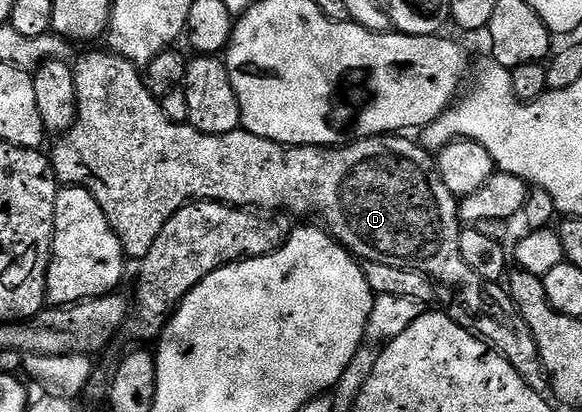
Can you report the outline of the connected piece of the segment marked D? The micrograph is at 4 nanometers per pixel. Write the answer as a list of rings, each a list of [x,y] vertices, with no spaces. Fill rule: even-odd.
[[[110,49],[91,51],[88,55],[81,56],[79,60],[74,60],[73,66],[75,69],[75,84],[77,85],[77,117],[75,118],[75,124],[54,140],[55,148],[49,151],[51,168],[54,169],[55,177],[59,180],[60,184],[69,187],[83,187],[89,193],[93,193],[97,205],[101,205],[109,225],[117,233],[117,237],[123,246],[123,254],[128,260],[143,260],[149,253],[149,249],[153,249],[153,241],[157,241],[157,236],[161,233],[161,229],[165,229],[165,221],[169,221],[169,217],[173,217],[173,213],[180,211],[186,203],[210,201],[212,203],[230,203],[232,207],[244,209],[260,209],[259,207],[264,207],[267,210],[264,212],[286,213],[291,217],[296,217],[295,215],[316,215],[320,219],[316,220],[330,233],[331,238],[336,239],[342,247],[347,248],[352,255],[360,260],[368,263],[381,261],[385,265],[397,265],[398,267],[417,269],[421,273],[430,275],[436,284],[443,286],[444,283],[445,286],[459,291],[459,304],[453,309],[450,308],[449,311],[451,318],[456,319],[466,331],[473,332],[474,335],[491,344],[494,350],[505,357],[505,361],[509,361],[509,365],[513,365],[513,369],[517,369],[517,373],[521,373],[521,377],[525,381],[525,385],[529,385],[529,389],[533,389],[541,396],[548,394],[549,380],[543,369],[541,353],[537,347],[537,341],[533,341],[533,333],[529,329],[529,325],[525,325],[525,317],[521,317],[521,313],[517,309],[515,302],[511,300],[511,295],[507,291],[506,286],[499,283],[487,283],[477,273],[473,273],[473,269],[469,269],[469,265],[465,265],[465,257],[461,257],[461,241],[459,240],[459,232],[461,230],[461,220],[459,218],[460,200],[453,193],[449,193],[449,185],[445,185],[445,181],[441,181],[436,156],[428,151],[426,147],[416,142],[416,140],[415,144],[411,140],[411,137],[392,133],[390,135],[359,137],[356,138],[356,143],[347,141],[342,145],[333,147],[285,147],[282,143],[274,143],[265,137],[257,137],[253,133],[242,129],[233,133],[225,133],[224,135],[210,135],[209,133],[201,133],[196,127],[192,127],[186,122],[180,121],[180,123],[174,123],[163,112],[164,104],[156,99],[153,93],[149,93],[147,80],[141,74],[140,68],[136,64],[130,63],[125,57],[115,54],[114,51]]]

